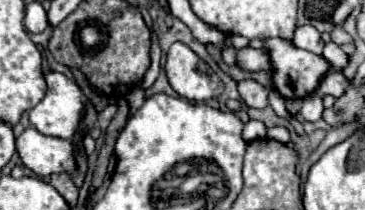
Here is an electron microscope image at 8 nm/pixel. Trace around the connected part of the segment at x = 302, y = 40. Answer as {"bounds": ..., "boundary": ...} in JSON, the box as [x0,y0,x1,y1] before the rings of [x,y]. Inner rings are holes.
{"bounds":[292,24,324,54],"boundary":[[[310,24],[296,26],[292,42],[294,42],[294,46],[298,46],[302,50],[308,50],[308,52],[314,52],[314,54],[322,54],[322,48],[324,48],[320,32]]]}

